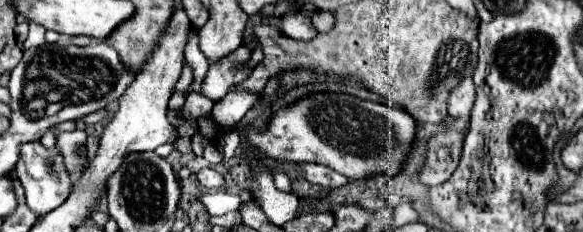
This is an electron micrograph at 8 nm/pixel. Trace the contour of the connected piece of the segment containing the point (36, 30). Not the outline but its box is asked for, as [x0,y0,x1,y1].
[25,23,45,47]

